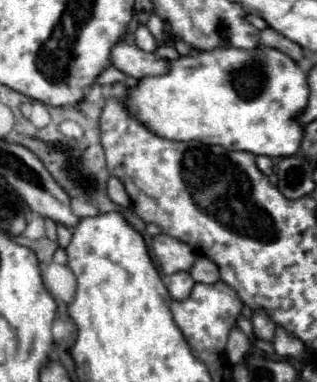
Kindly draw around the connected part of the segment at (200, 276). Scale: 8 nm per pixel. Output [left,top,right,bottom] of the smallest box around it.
[190,255,220,283]

